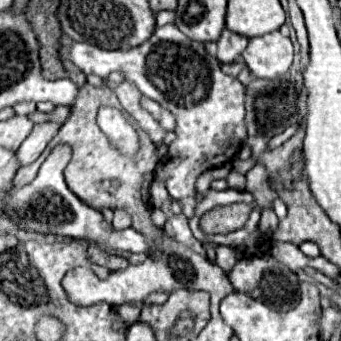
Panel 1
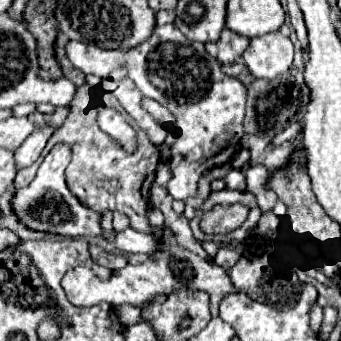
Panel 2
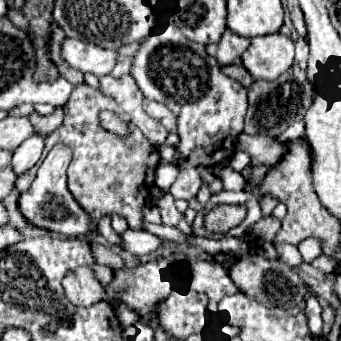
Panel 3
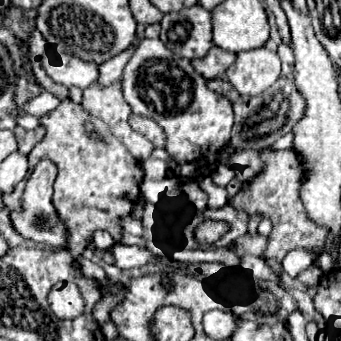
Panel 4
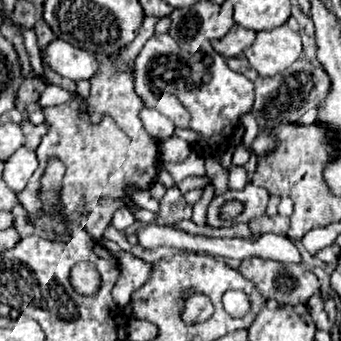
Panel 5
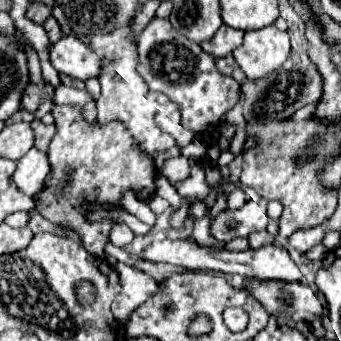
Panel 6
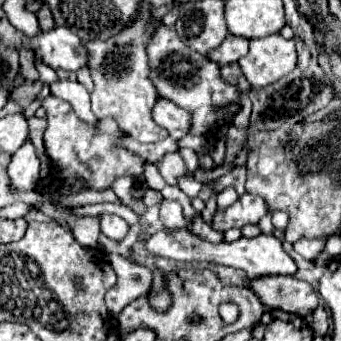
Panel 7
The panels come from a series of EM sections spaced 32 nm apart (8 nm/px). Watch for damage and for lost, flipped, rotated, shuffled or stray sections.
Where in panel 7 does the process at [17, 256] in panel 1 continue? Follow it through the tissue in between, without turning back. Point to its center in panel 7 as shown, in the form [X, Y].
[46, 280]

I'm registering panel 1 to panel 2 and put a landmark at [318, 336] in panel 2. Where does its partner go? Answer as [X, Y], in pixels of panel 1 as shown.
[318, 336]

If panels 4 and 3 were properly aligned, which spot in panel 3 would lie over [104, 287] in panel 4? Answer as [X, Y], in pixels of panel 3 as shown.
[119, 273]

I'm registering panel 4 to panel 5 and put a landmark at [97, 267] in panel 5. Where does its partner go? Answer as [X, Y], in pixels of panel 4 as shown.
[76, 288]

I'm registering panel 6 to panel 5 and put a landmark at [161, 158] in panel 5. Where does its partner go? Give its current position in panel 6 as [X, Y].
[161, 173]

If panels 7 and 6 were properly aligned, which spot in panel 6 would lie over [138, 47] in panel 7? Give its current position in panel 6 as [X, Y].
[132, 39]

